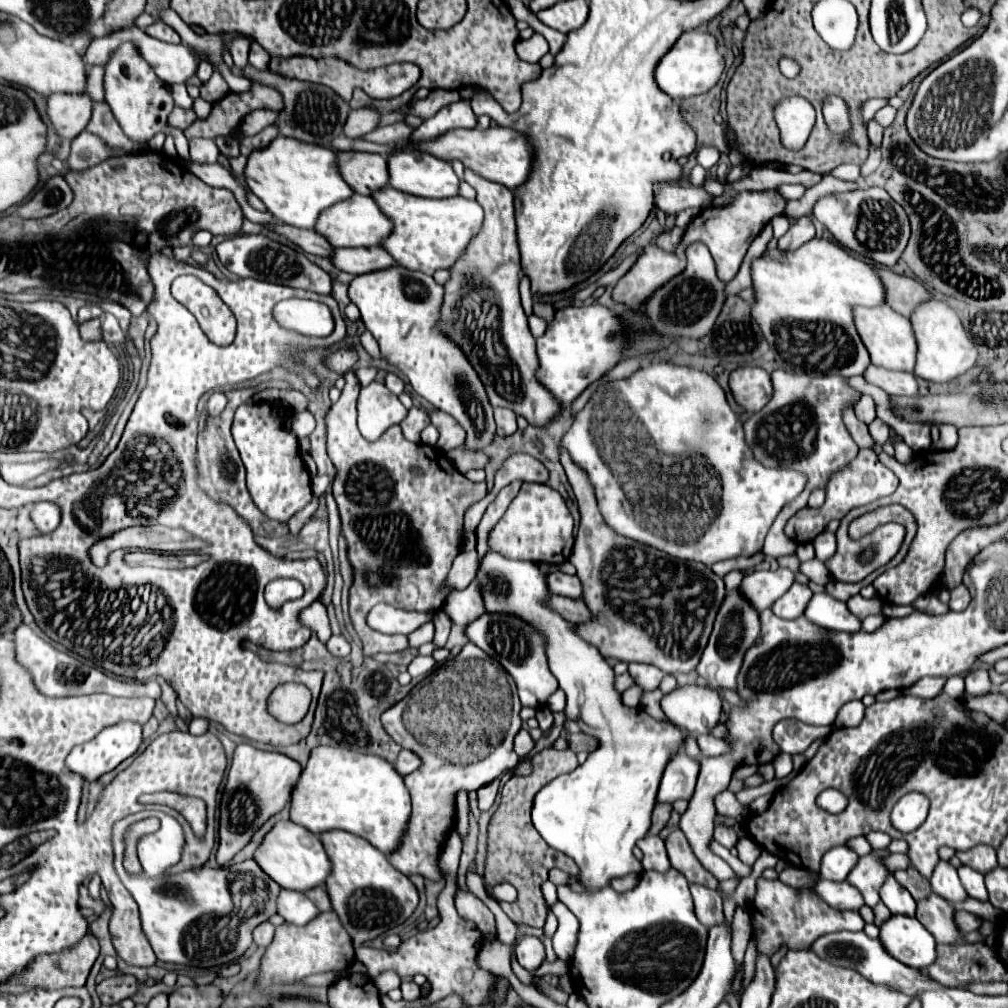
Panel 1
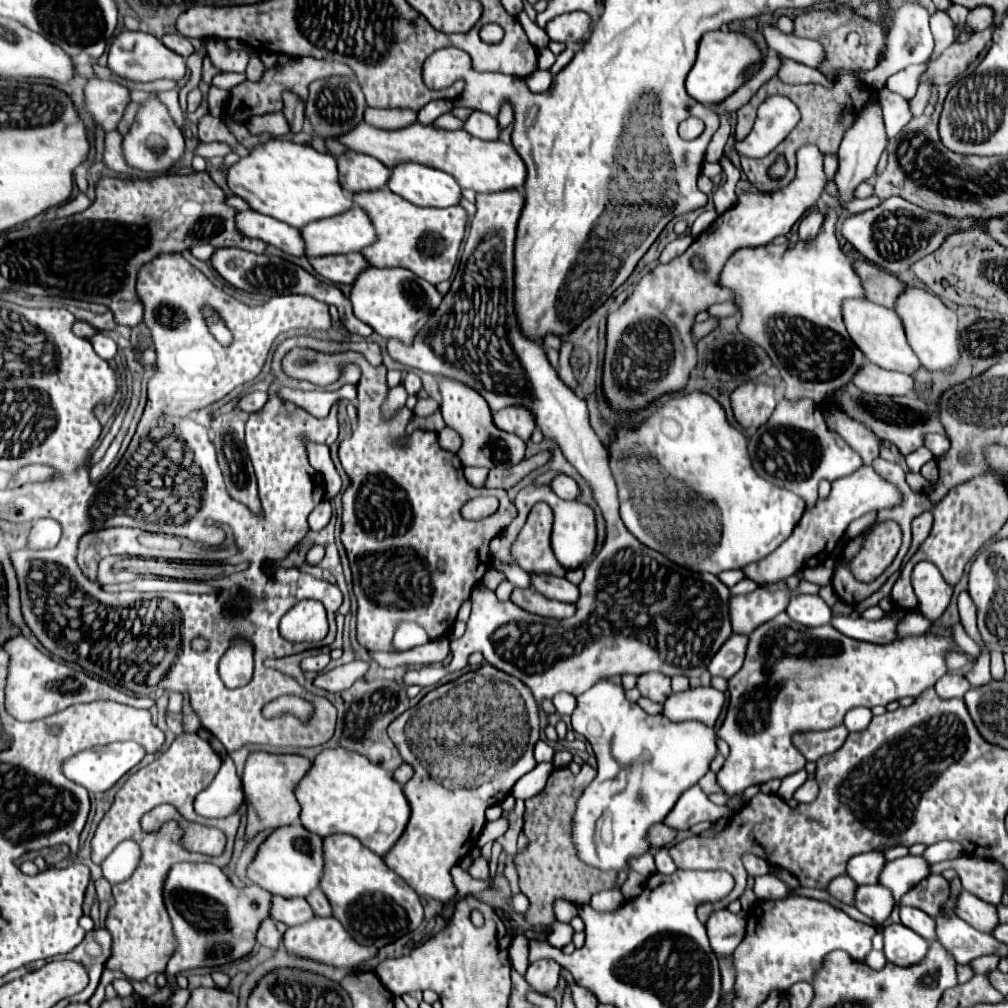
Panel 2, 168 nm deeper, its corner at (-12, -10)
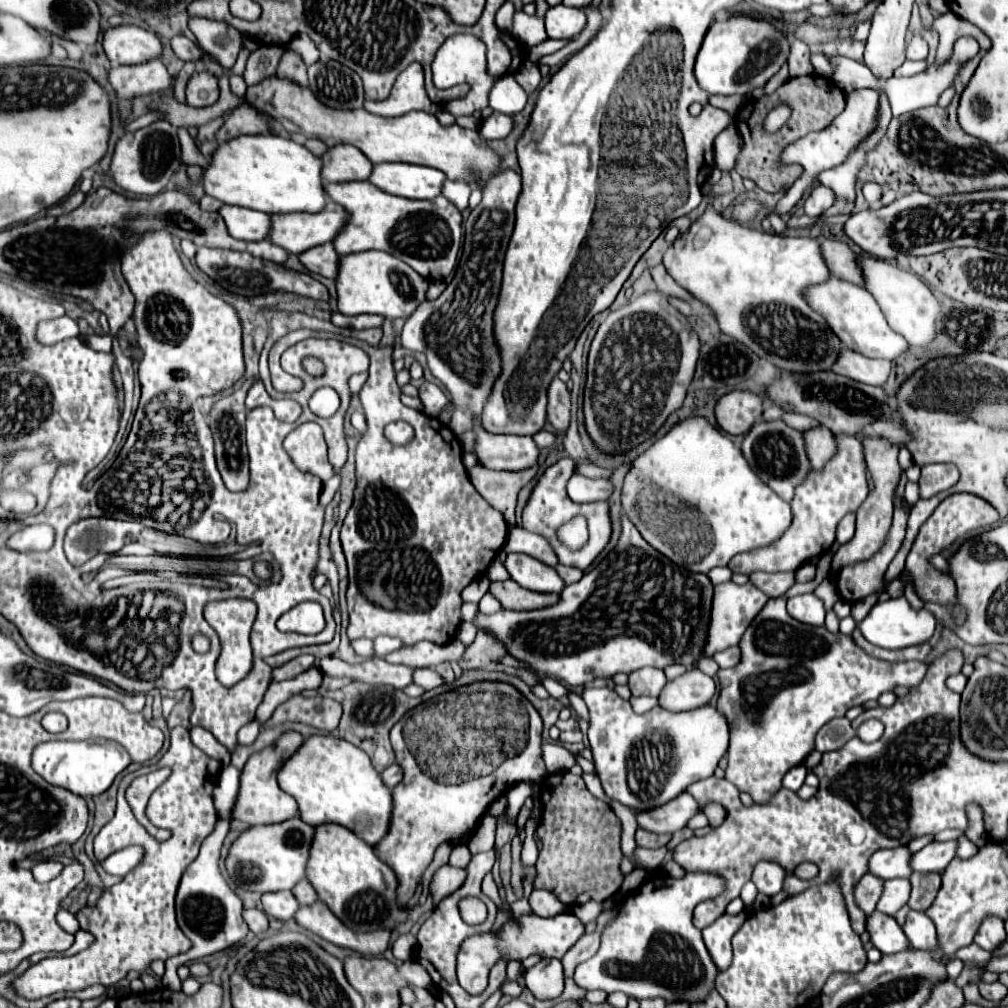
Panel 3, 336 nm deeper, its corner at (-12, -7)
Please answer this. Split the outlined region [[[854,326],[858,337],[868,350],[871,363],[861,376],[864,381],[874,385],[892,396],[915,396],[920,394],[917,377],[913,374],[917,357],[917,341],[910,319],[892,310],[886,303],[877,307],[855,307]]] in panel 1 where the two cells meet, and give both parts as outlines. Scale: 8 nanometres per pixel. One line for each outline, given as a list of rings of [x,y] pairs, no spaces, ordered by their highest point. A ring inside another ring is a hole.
[[[886,303],[877,307],[855,307],[854,326],[858,337],[868,350],[871,363],[890,371],[914,373],[917,357],[917,341],[910,319],[892,310]]]
[[[870,363],[861,376],[864,381],[874,385],[892,396],[915,396],[920,394],[917,377],[910,372],[890,371]]]

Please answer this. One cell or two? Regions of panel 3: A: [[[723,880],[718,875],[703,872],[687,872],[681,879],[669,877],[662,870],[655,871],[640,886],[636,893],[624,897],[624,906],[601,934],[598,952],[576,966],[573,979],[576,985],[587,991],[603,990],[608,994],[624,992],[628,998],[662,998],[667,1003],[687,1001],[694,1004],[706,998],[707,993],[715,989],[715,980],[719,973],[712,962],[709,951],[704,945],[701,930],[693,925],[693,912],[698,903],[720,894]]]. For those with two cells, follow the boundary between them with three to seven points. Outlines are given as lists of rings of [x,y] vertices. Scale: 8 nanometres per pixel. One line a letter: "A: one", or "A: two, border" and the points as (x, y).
A: one

